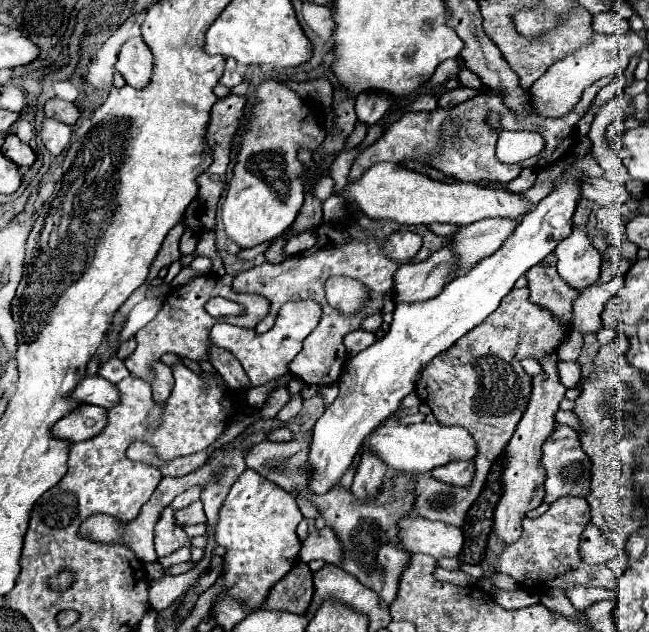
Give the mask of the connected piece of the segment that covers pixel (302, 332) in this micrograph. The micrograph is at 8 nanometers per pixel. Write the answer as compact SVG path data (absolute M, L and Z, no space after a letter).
M292 301L280 307L274 327L264 335L256 335L254 329L242 329L228 323L218 323L211 329L210 334L217 334L217 340L222 340L222 348L228 349L232 355L238 355L238 361L248 373L252 385L266 385L288 373L288 363L302 351L302 343L312 333L314 327L316 327L316 303Z

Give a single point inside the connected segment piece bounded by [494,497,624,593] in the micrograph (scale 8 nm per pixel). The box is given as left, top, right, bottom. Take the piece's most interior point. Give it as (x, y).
(546, 557)

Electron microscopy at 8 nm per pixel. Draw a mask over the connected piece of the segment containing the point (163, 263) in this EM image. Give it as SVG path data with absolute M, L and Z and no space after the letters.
M176 225L176 227L168 233L162 249L158 251L158 255L156 255L156 259L154 259L152 267L150 267L150 279L154 279L162 267L170 267L174 261L178 261L178 259L182 257L180 251L178 251L178 241L180 241L182 233L184 233L184 227L182 227L182 225Z

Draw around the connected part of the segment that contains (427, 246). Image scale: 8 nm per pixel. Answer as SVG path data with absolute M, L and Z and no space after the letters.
M424 225L424 231L420 231L420 235L424 237L424 247L420 249L420 253L416 255L416 259L412 259L414 263L416 261L426 261L432 253L436 253L440 247L446 245L448 237L442 237L442 235L434 235L432 231L428 231L428 225Z

